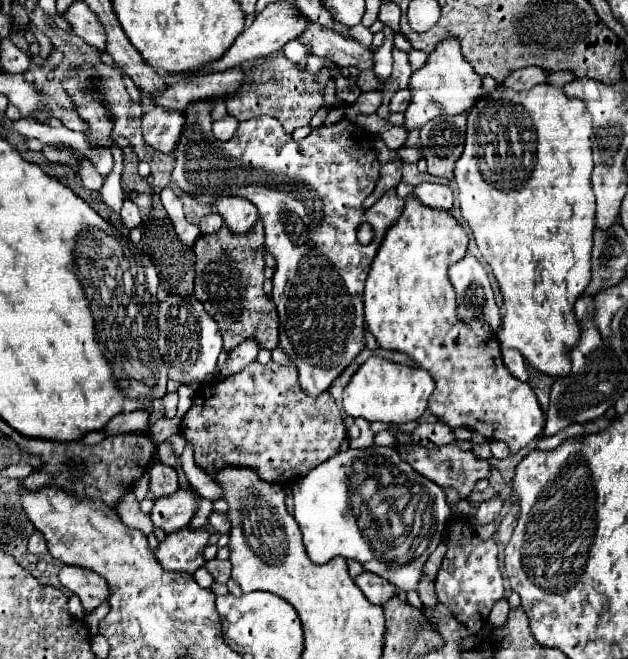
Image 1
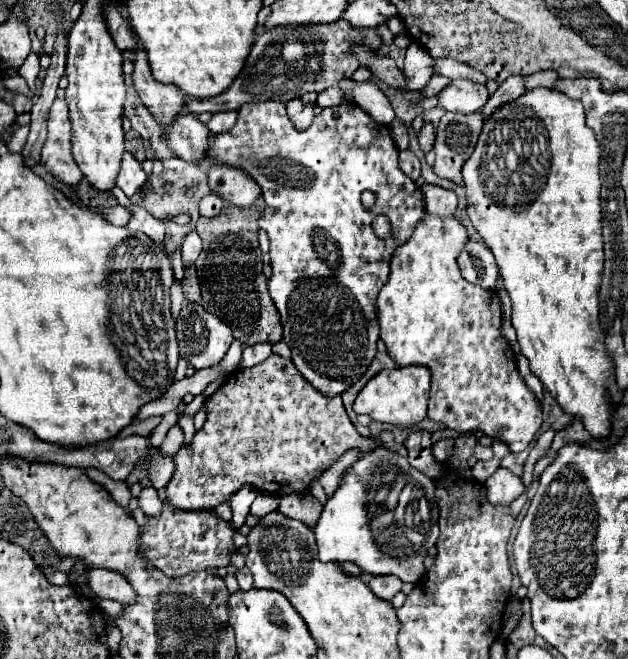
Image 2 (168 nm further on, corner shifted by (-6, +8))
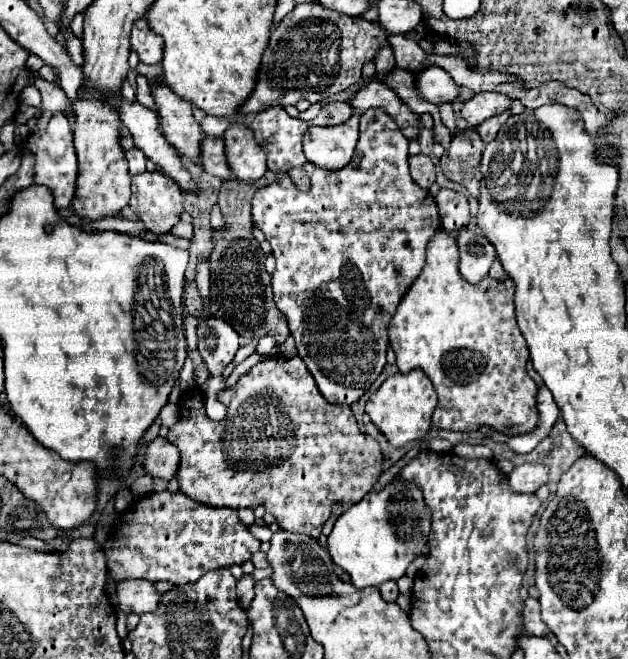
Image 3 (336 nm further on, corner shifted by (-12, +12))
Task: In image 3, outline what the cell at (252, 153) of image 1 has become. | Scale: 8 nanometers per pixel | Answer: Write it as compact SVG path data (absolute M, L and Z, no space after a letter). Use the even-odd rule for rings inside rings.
M330 102L314 120L304 122L288 116L284 106L270 106L256 112L254 120L248 122L258 146L266 152L268 170L280 172L278 180L270 184L270 196L252 198L254 226L266 234L276 258L276 270L272 274L274 302L288 320L298 356L314 376L322 396L334 404L356 402L382 372L386 364L388 322L392 312L396 312L396 304L400 304L408 284L420 274L426 244L440 228L440 216L432 194L420 188L408 172L408 138L404 138L396 122L382 108L362 112L360 138L352 160L344 168L324 170L306 160L302 150L304 132L310 126L348 122L352 114L354 108L348 102ZM298 166L306 170L312 182L306 192L298 190L288 176L288 170Z

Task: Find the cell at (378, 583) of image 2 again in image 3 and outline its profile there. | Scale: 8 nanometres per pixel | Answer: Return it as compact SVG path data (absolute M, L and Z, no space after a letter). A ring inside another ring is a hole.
M386 580L378 590L380 590L380 594L382 594L384 600L396 602L396 598L398 598L398 586L396 586L396 580Z

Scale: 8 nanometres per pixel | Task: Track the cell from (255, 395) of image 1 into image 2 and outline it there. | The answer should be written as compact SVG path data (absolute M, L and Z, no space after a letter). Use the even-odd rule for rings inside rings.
M268 356L264 362L252 366L252 368L238 368L232 372L234 376L230 376L226 380L224 386L220 386L208 400L206 400L206 410L208 410L208 418L204 422L204 426L200 430L196 430L192 442L188 446L182 446L172 458L174 458L174 464L176 464L176 470L174 470L174 476L170 480L170 484L166 486L166 502L176 506L176 508L182 508L182 510L214 510L218 504L222 502L228 502L232 494L236 494L240 488L244 486L254 486L258 492L264 492L264 494L272 494L272 496L288 496L288 494L308 494L310 488L312 488L312 482L320 478L322 472L326 472L332 464L336 464L336 460L348 452L350 448L360 448L362 454L374 450L374 442L370 438L362 438L354 424L350 422L346 410L344 410L344 404L342 404L342 398L340 396L334 396L334 398L326 398L322 396L318 390L314 390L314 386L294 368L294 362L290 358L282 358L282 356Z

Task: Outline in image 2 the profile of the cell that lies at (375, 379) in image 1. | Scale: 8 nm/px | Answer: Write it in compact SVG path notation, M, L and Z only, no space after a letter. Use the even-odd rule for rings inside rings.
M422 366L382 370L358 394L358 398L354 402L354 412L366 414L376 422L392 424L396 428L408 428L426 418L428 392L430 392L430 370L426 370Z

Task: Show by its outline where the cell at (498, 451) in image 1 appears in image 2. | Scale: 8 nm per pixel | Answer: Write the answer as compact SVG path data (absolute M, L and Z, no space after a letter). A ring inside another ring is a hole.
M498 468L486 480L486 492L492 504L510 504L524 492L524 484L520 476L508 472L506 468Z

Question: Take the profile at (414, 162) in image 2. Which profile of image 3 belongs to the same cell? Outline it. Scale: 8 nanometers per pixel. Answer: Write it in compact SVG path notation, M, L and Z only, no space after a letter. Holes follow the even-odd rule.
M416 154L416 156L410 156L410 170L412 170L412 178L422 186L422 188L430 188L434 178L436 178L436 170L434 170L434 164L430 160L430 156L426 154Z

